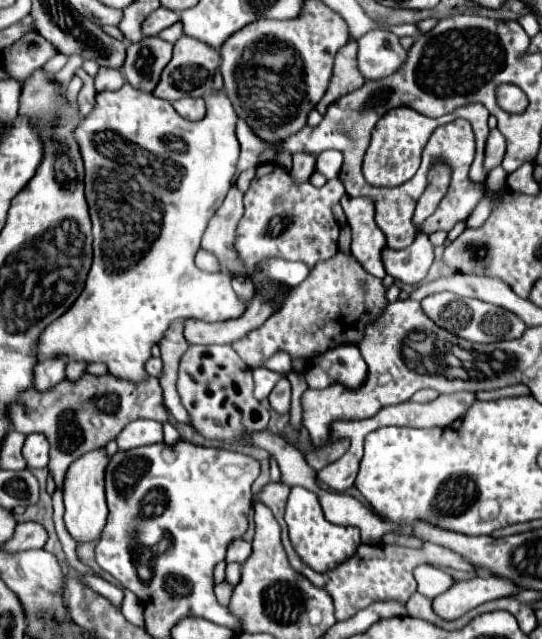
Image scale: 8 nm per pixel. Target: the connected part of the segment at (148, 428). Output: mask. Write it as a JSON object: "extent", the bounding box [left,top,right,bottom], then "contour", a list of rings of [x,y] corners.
{"extent":[117,419,163,451],"contour":[[[137,419],[135,423],[129,423],[119,435],[117,435],[117,445],[119,451],[127,451],[133,447],[143,447],[151,443],[163,441],[163,431],[161,423],[153,419]]]}

